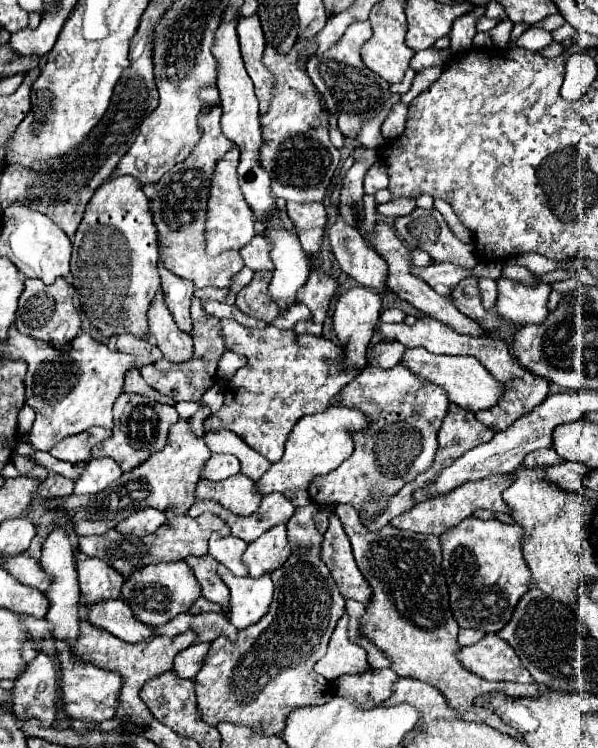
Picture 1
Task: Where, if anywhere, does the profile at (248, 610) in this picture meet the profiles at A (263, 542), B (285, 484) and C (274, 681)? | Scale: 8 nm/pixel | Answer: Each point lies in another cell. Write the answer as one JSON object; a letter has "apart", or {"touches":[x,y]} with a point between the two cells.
{"A":{"touches":[259,576]},"B":"apart","C":{"touches":[268,607]}}

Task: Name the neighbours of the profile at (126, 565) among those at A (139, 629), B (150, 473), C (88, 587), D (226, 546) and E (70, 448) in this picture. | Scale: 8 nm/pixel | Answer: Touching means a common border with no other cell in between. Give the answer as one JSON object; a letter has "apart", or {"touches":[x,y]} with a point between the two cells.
{"A":"apart","B":{"touches":[97,534]},"C":{"touches":[108,564]},"D":{"touches":[218,534]},"E":"apart"}

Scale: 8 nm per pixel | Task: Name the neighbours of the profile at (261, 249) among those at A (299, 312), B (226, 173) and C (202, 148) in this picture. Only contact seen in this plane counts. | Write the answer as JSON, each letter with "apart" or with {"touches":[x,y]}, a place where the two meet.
{"A":"apart","B":{"touches":[248,241]},"C":{"touches":[241,257]}}

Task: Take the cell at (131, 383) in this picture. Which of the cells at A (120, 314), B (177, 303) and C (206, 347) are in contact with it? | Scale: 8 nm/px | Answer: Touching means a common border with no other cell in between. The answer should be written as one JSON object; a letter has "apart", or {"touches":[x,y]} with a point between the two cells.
{"A":"apart","B":"apart","C":{"touches":[152,387]}}

